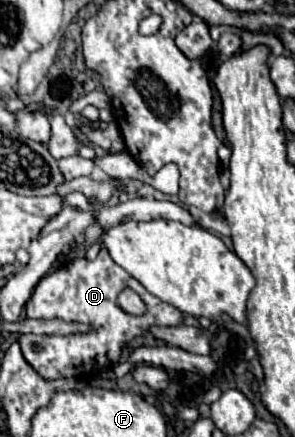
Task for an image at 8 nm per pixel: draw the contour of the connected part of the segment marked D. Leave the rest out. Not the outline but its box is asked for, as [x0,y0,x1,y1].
[19,248,183,380]

